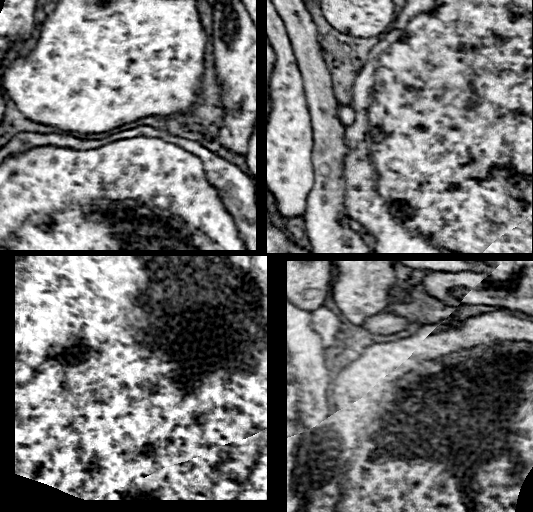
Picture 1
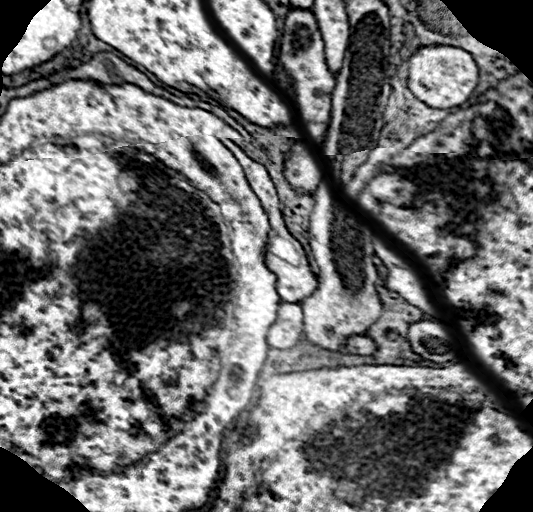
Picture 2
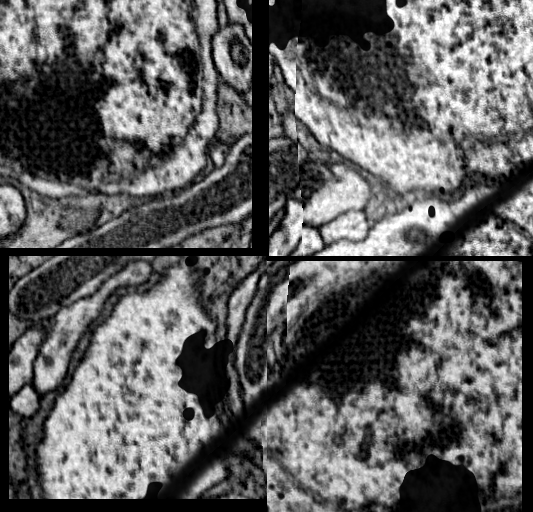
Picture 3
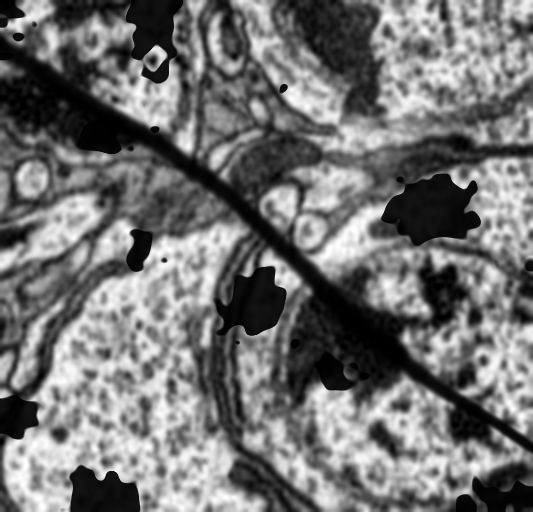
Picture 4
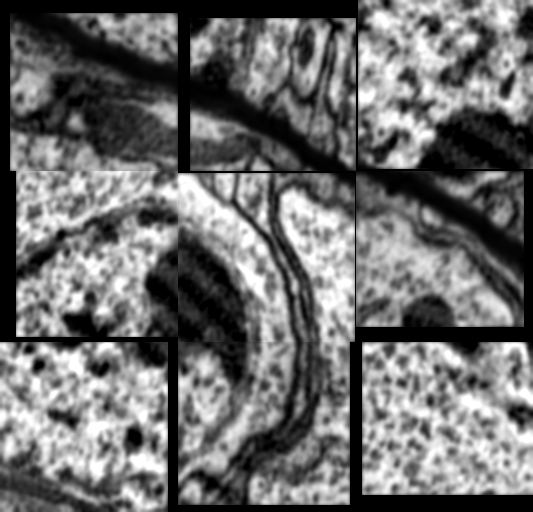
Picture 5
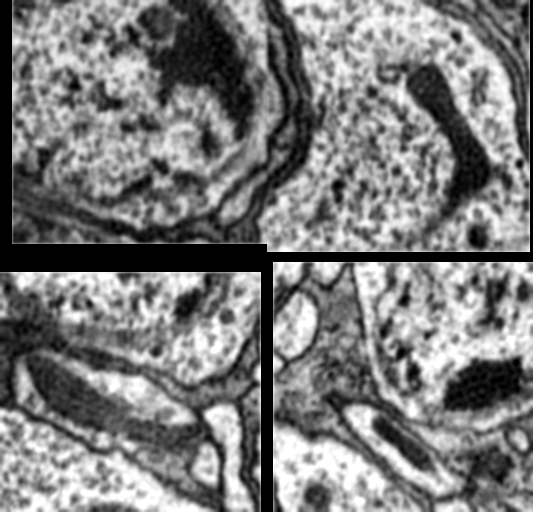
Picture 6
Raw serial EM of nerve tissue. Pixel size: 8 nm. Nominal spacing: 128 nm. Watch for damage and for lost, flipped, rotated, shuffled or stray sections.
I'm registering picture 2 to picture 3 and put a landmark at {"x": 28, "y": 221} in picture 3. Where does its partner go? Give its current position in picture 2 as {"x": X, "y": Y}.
{"x": 428, "y": 100}

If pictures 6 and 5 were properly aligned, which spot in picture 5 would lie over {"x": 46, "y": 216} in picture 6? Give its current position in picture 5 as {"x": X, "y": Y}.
{"x": 29, "y": 487}

